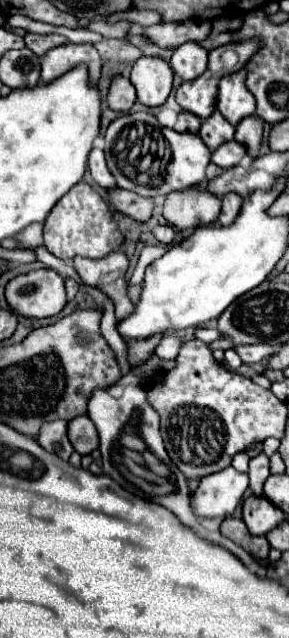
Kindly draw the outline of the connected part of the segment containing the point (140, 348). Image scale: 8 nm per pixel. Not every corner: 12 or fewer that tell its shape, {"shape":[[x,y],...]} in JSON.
{"shape":[[161,336],[129,346],[129,364],[147,360]]}

